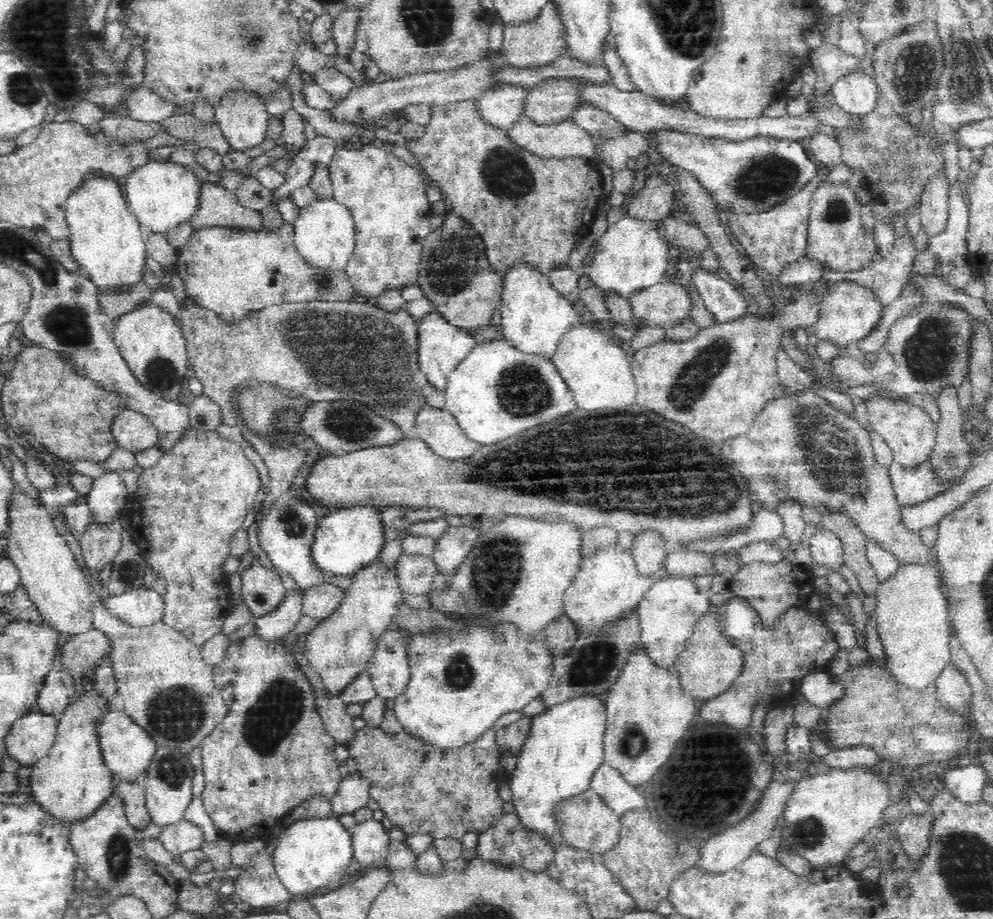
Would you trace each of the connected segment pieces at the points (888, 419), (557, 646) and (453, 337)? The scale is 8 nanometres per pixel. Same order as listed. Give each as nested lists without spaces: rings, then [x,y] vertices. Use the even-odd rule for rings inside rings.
[[[880,385],[874,394],[868,394],[864,398],[864,408],[866,408],[866,418],[871,428],[885,439],[892,450],[893,461],[903,466],[916,466],[929,459],[935,446],[937,423],[930,418],[930,414],[920,404],[908,400],[905,395],[892,396],[890,389]]]
[[[565,612],[548,621],[543,631],[548,635],[548,643],[556,653],[556,658],[566,654],[574,646],[580,633],[574,619]]]
[[[434,309],[416,322],[416,328],[419,369],[427,376],[428,383],[434,383],[440,390],[444,390],[448,375],[473,345],[473,332],[453,325],[440,311]]]

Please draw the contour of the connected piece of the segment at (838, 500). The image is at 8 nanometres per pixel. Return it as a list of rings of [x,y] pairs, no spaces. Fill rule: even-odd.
[[[778,382],[774,394],[764,402],[751,426],[748,426],[748,433],[722,440],[718,446],[724,457],[740,473],[748,499],[758,503],[762,509],[777,510],[778,506],[787,501],[814,509],[824,505],[831,514],[845,516],[864,538],[878,541],[899,563],[924,562],[929,558],[928,547],[923,544],[919,531],[904,523],[903,507],[898,503],[893,490],[889,466],[876,462],[868,432],[853,416],[834,408],[830,401],[825,400],[811,386],[790,389]]]

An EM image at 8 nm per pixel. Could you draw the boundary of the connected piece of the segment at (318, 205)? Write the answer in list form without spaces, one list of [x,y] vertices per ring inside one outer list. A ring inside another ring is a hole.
[[[317,196],[314,202],[305,204],[298,208],[298,216],[293,223],[295,230],[296,248],[304,255],[307,261],[316,265],[327,266],[332,269],[345,268],[355,245],[355,219],[353,218],[350,207],[344,203],[336,201],[332,197]]]

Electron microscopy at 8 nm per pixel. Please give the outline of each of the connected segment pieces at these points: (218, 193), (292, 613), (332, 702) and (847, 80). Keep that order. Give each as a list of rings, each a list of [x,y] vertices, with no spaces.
[[[213,179],[203,183],[198,210],[190,220],[195,229],[206,226],[228,226],[234,229],[248,230],[264,228],[261,210],[242,206],[235,192],[228,192],[224,186]]]
[[[298,585],[296,588],[286,589],[281,602],[255,620],[256,630],[268,639],[286,636],[303,616],[304,596],[305,589]]]
[[[326,692],[318,695],[317,710],[322,717],[327,733],[338,744],[349,745],[355,741],[357,730],[352,725],[353,716],[345,712],[346,704],[341,698]]]
[[[861,69],[841,77],[831,90],[842,110],[862,116],[876,108],[880,97],[877,83]]]

